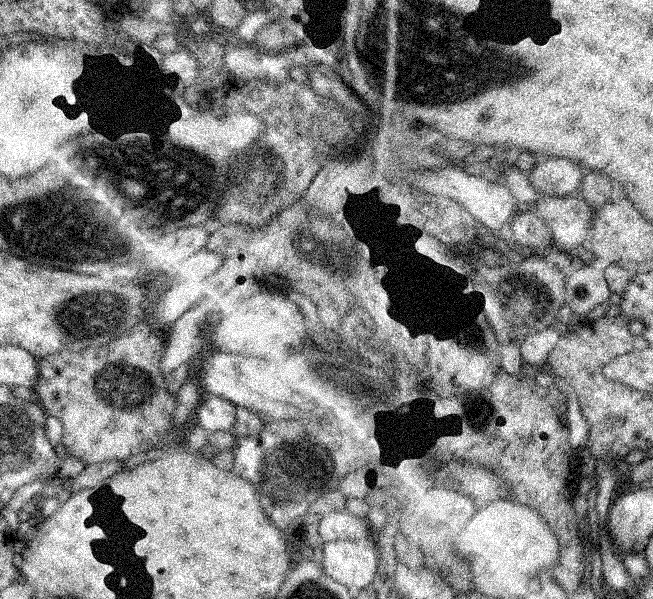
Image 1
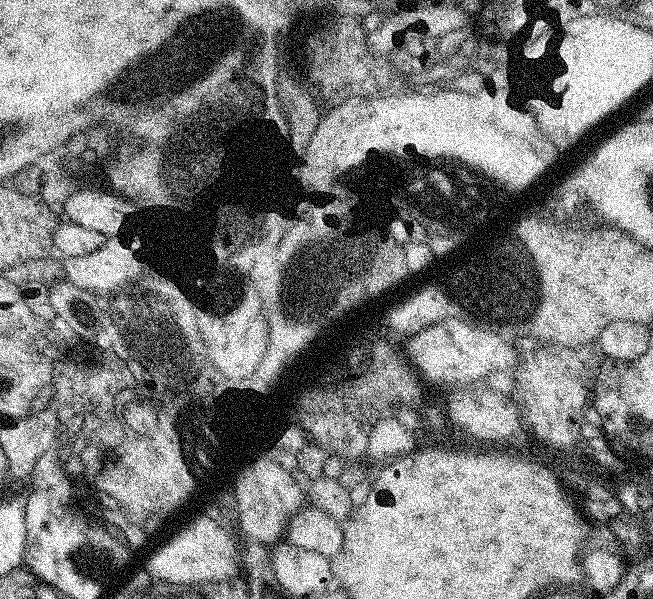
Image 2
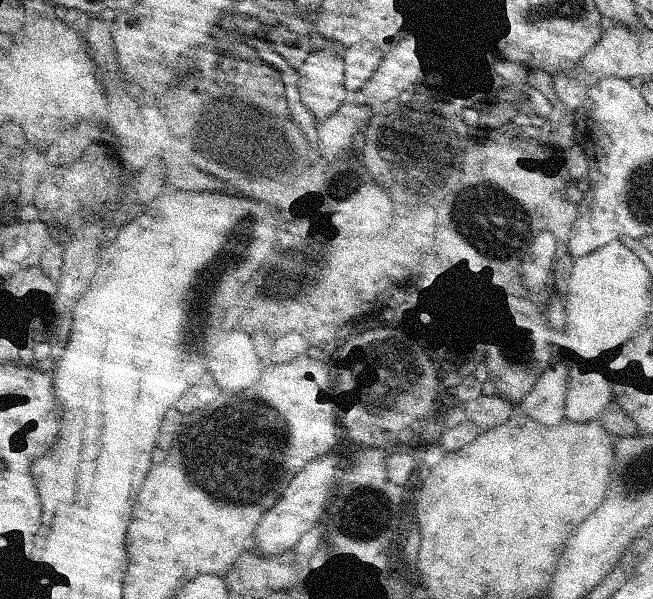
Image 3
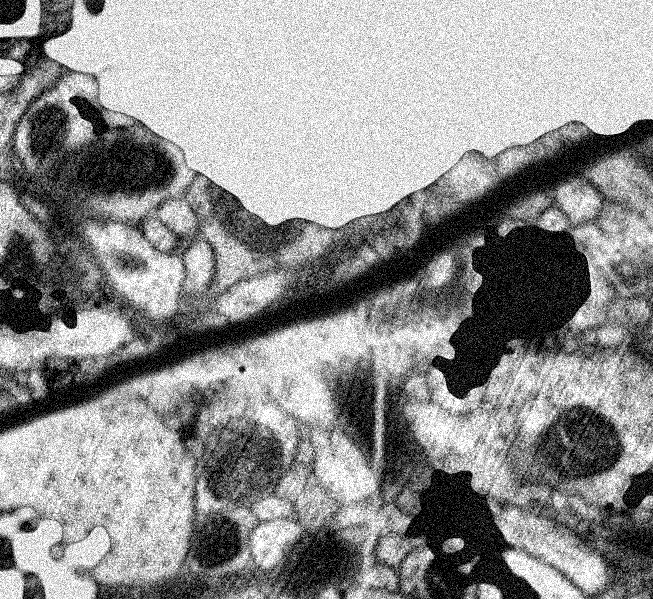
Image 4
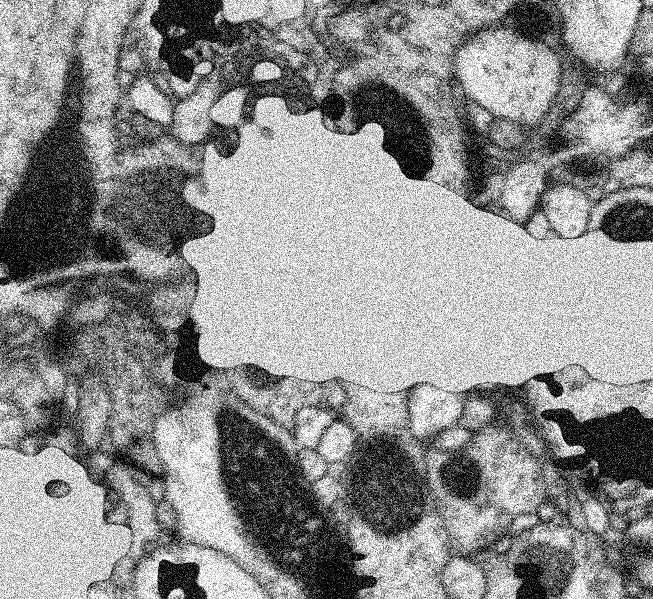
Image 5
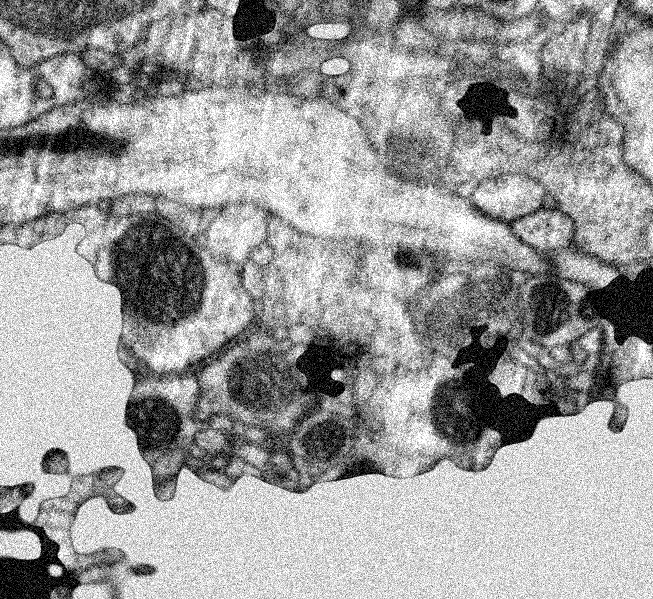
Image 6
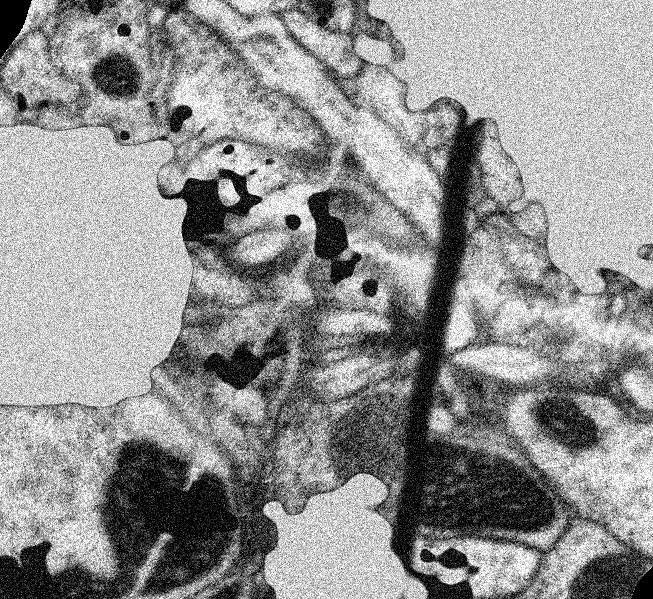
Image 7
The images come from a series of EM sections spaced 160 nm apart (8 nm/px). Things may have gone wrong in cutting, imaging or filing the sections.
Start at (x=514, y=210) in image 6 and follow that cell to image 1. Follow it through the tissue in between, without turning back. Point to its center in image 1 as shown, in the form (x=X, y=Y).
(x=554, y=178)

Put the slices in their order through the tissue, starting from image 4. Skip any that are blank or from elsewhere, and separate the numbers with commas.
4, 7, 1, 5, 2, 3, 6

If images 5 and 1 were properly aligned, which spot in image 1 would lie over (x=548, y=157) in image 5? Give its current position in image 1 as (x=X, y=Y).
(x=417, y=563)

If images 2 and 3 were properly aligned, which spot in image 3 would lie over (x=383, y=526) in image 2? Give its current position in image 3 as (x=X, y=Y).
(x=504, y=465)

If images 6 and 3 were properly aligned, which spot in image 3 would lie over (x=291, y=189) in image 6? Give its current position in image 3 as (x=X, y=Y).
(x=214, y=278)

